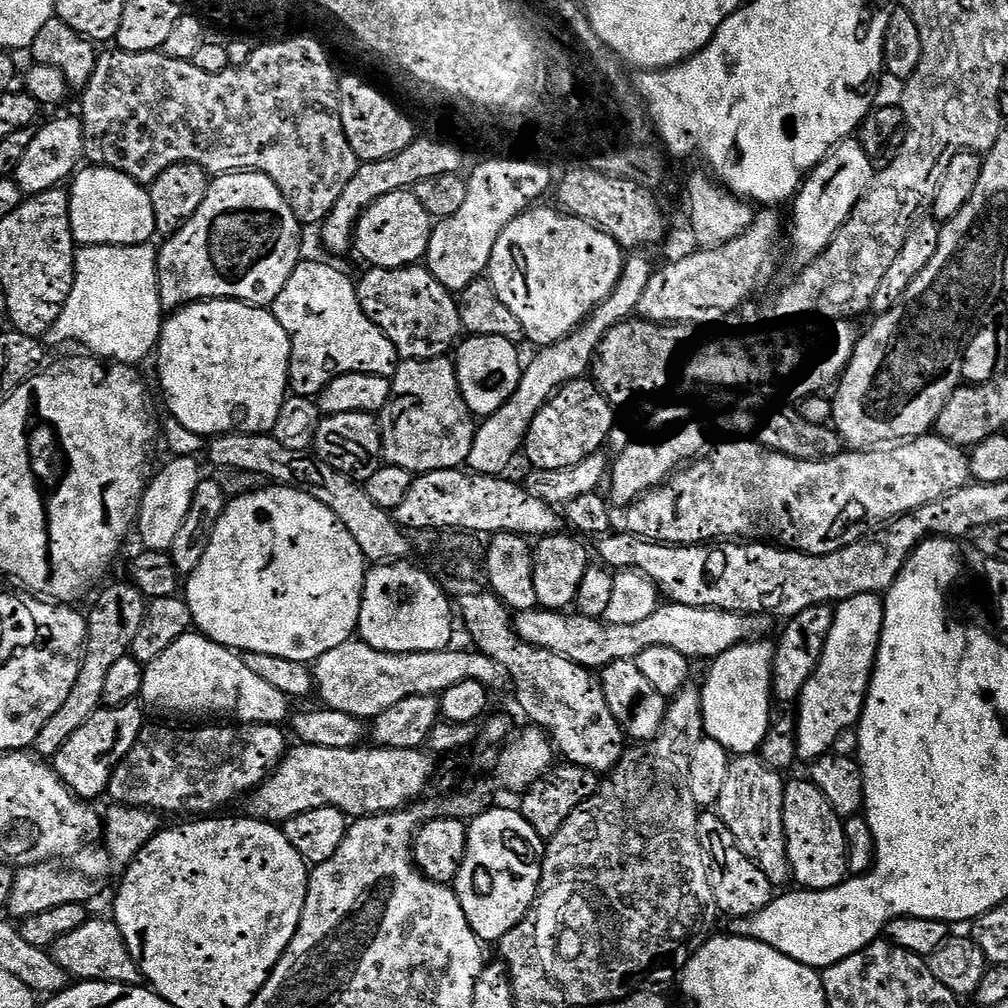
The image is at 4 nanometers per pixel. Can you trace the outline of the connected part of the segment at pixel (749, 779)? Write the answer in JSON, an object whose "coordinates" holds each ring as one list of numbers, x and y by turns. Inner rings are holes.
{"coordinates":[[759,755,738,756,731,761,729,776,718,801,719,816,735,838,738,848,765,872,773,886,789,883,790,880,783,826,785,785,785,777,767,767]]}

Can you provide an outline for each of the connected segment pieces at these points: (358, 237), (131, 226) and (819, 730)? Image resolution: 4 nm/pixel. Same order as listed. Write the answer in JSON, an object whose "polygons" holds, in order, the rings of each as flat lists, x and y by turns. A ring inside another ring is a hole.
{"polygons":[[[405,190,386,194,379,198,360,215,360,220,356,224,356,234,354,237,355,255,360,255,365,260,365,265,372,266,377,261,384,262,388,252,384,248,419,248,423,249,430,242,434,218,418,202,415,191],[372,248,380,248,375,252],[376,256,380,260,376,260]],[[105,165,81,167,71,177,68,201,72,237,77,245,134,246,149,243,157,233,147,189,121,171]],[[877,593,856,595,837,605,819,666,803,687,796,706,799,714,796,720,796,754,799,761,808,764,827,755,838,738,859,723,883,625,883,599]]]}

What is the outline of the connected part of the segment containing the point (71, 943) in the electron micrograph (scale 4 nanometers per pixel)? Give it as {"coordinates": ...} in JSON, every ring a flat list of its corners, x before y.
{"coordinates":[[90,918,82,926,78,926,78,930,70,930,70,934,55,940,50,946,50,951,52,957,64,968,69,977,77,981,107,980,109,984,134,985,141,983,140,967,134,962,122,938,122,930,118,930,115,919]]}

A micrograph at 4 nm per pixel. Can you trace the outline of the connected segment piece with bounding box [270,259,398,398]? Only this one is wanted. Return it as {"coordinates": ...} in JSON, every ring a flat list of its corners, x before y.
{"coordinates":[[307,260,297,264,294,274,290,274,290,282,282,286,282,294,278,294,276,301,270,305,270,311,278,318,292,343,288,367,291,391,297,396,316,398,329,382,342,374,365,372,389,378,395,376,398,367,396,347,378,326,374,326,374,322,370,322,368,315,362,310,354,280,346,273,339,272,332,264]]}

